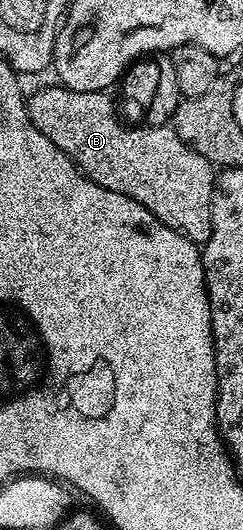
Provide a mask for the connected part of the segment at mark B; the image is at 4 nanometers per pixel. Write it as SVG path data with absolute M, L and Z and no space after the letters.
M61 83L47 85L35 94L26 98L27 114L45 135L61 151L71 156L72 161L79 166L84 177L93 183L105 187L109 191L117 191L145 207L161 223L170 229L183 233L191 241L206 243L211 234L211 200L215 194L216 166L209 159L197 155L185 142L175 134L174 128L167 125L139 125L132 127L122 120L110 117L107 113L99 113L99 105L107 101L108 94L102 93L75 93L66 89Z

